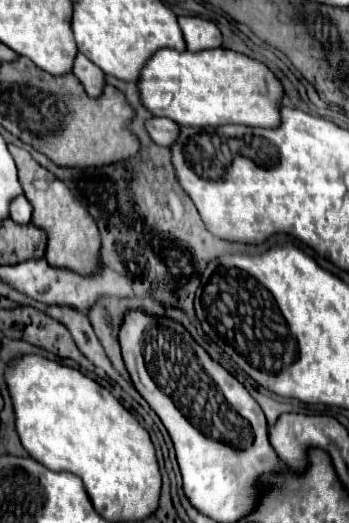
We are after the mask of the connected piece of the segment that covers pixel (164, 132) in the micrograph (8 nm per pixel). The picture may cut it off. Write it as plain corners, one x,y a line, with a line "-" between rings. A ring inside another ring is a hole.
165,117
149,119
145,123
145,129
151,135
151,139
161,147
169,147
171,143
175,143
175,139
179,139
179,125

